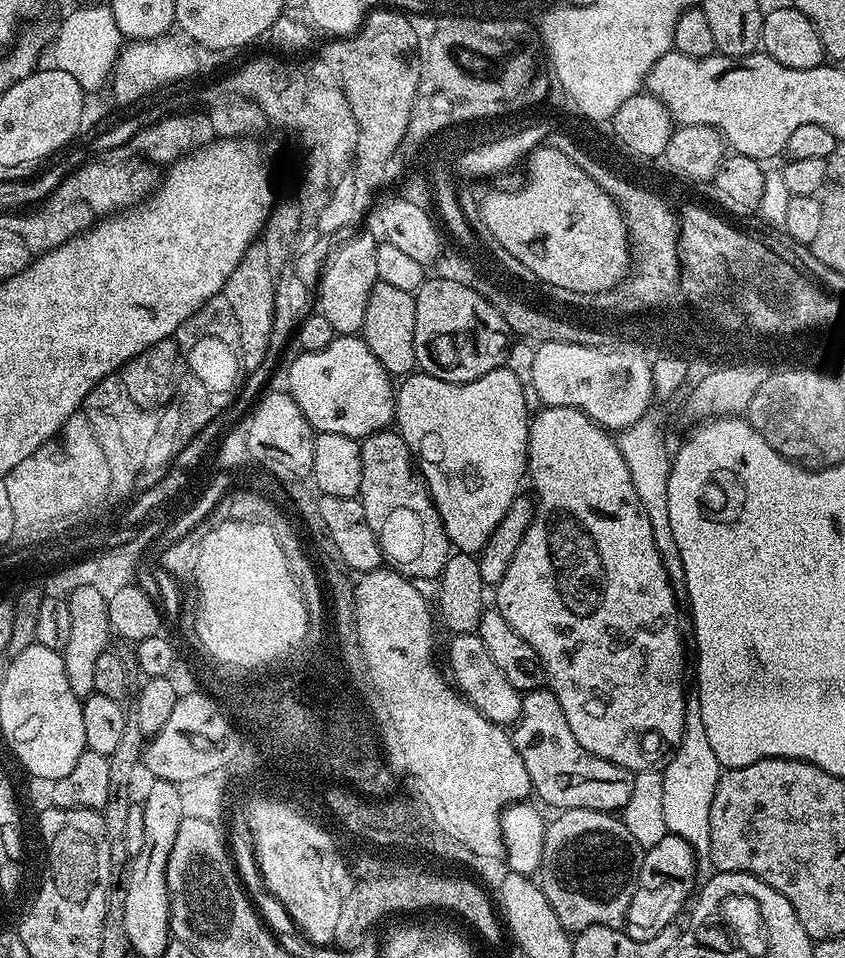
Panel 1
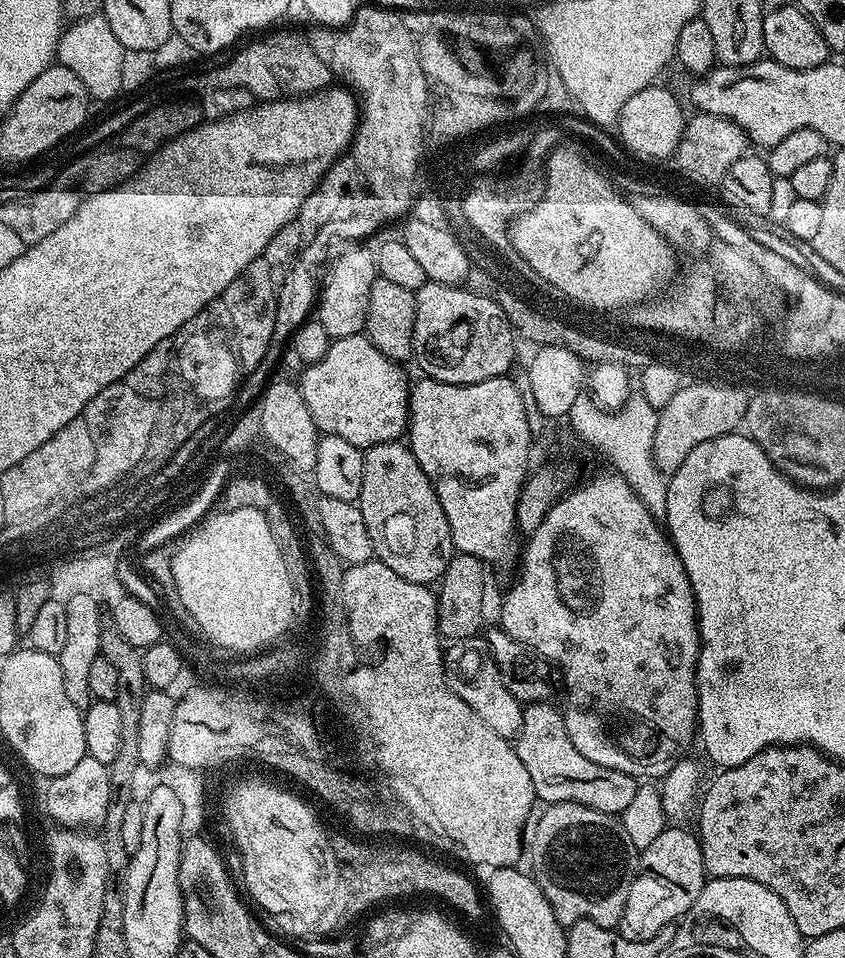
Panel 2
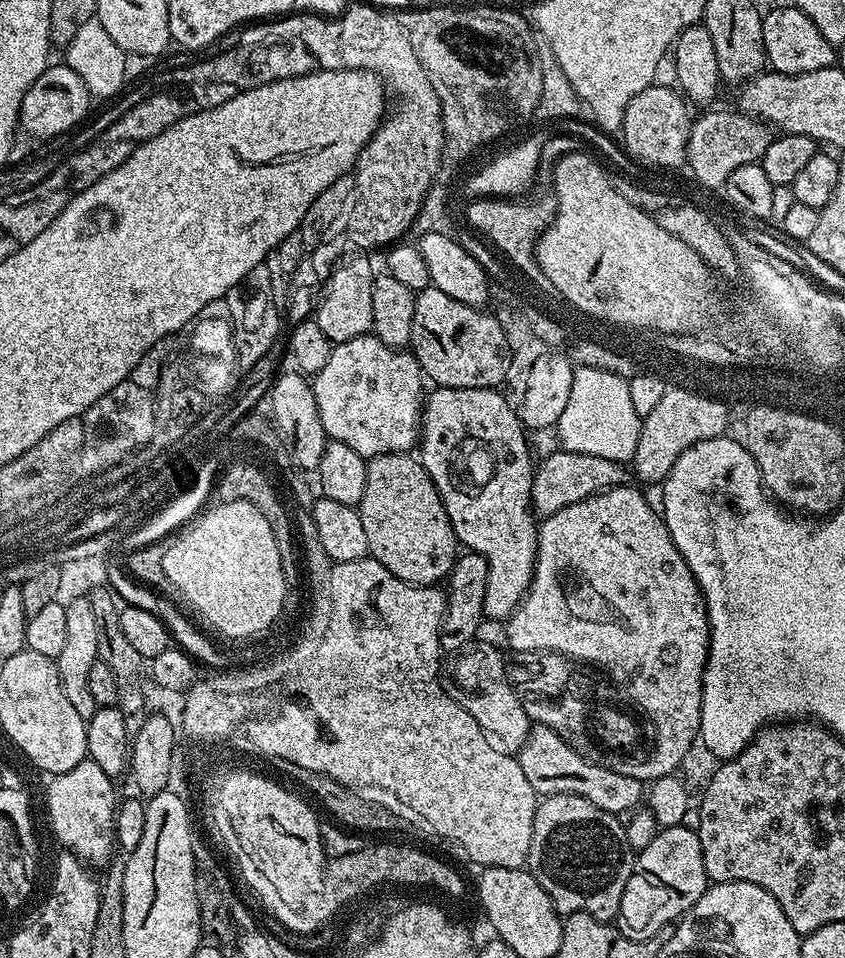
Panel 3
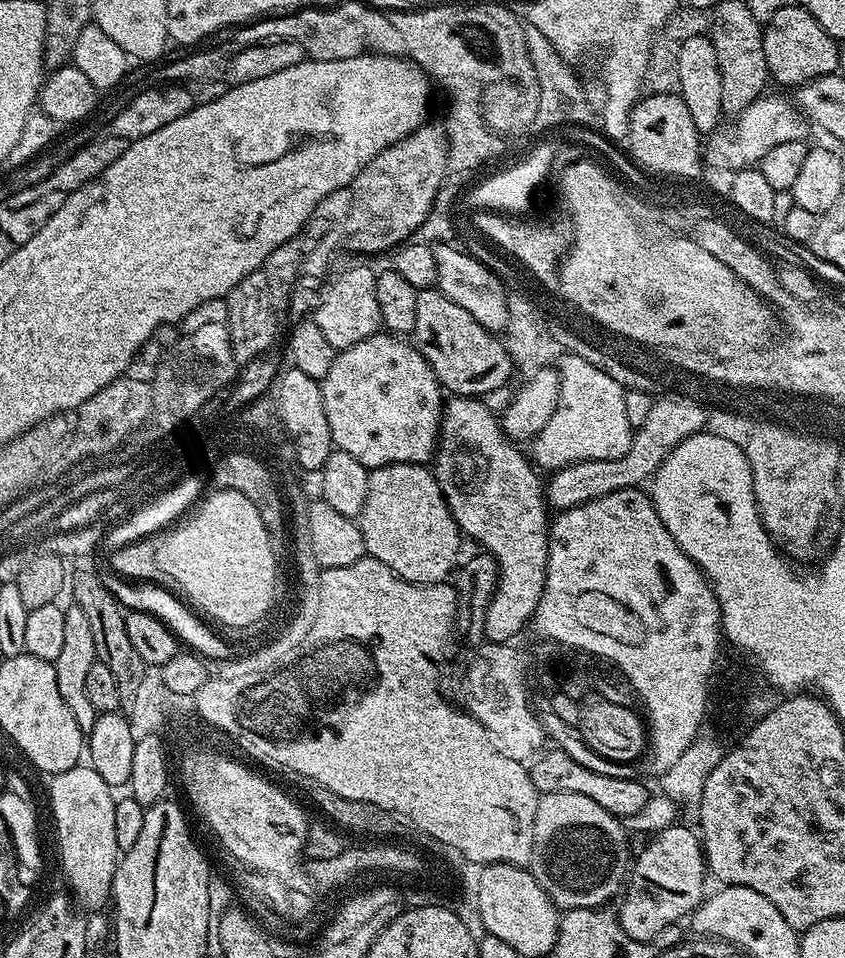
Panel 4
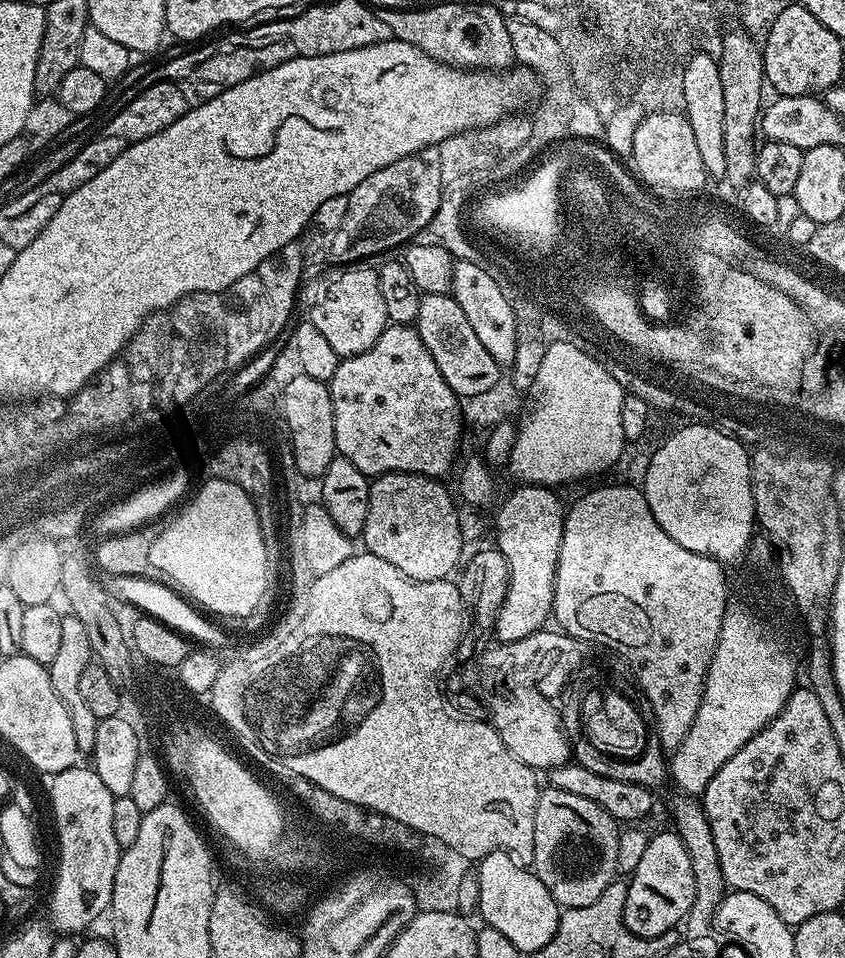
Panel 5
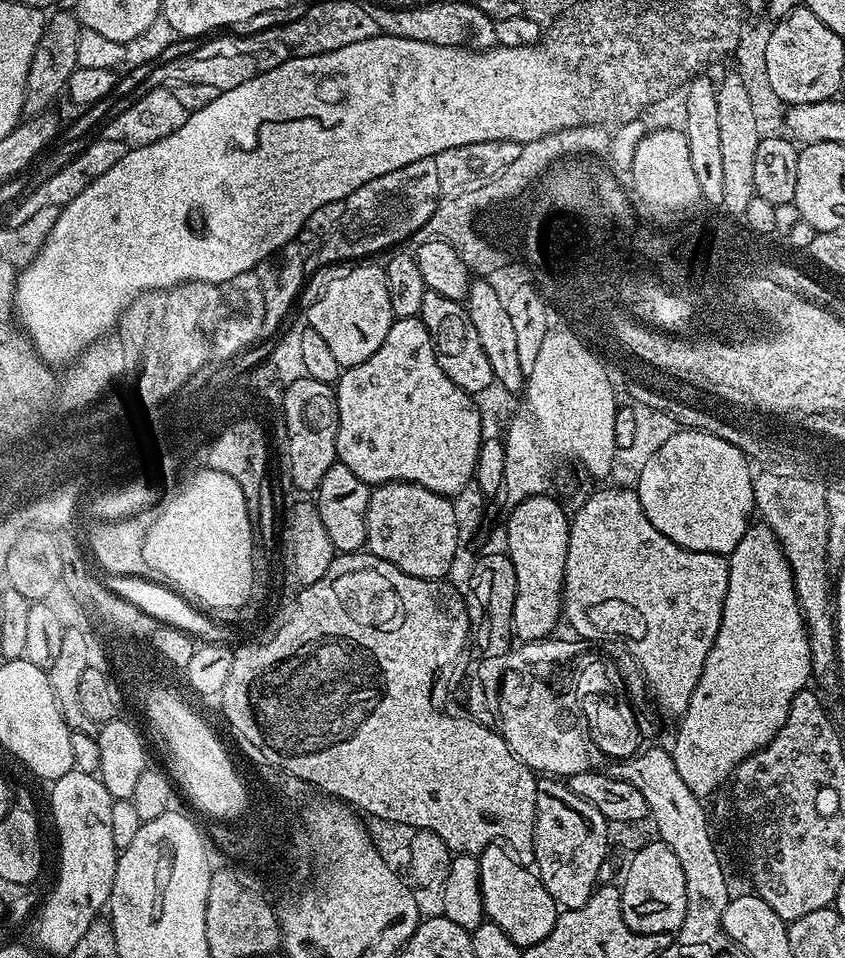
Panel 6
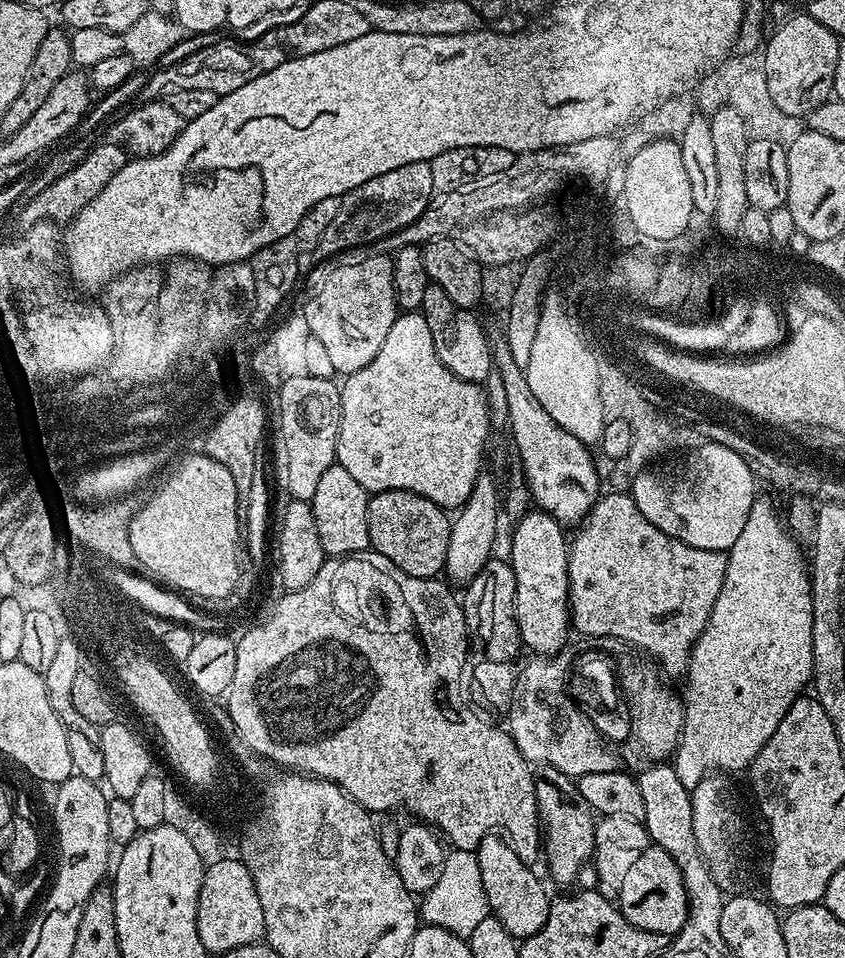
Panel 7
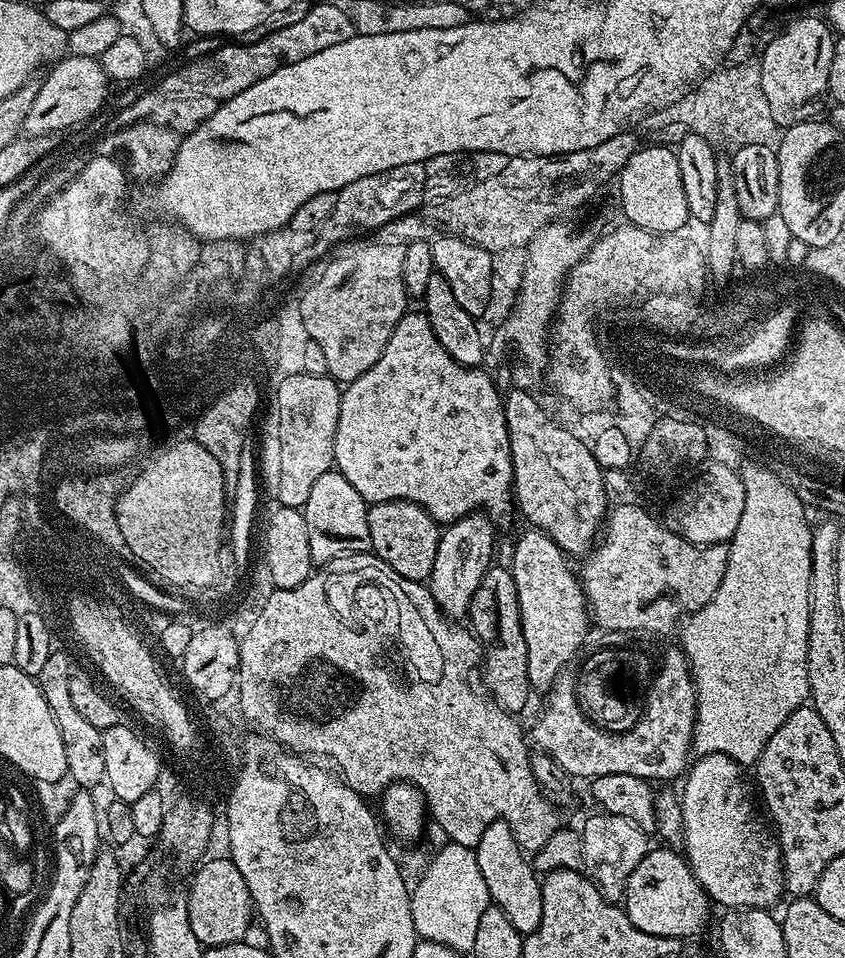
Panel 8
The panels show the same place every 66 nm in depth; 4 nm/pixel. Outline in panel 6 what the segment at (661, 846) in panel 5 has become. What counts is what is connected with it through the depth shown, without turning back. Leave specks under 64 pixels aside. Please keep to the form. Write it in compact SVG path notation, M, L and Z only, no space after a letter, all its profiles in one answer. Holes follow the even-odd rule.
M659 838L649 843L643 843L631 853L632 861L624 872L624 884L620 888L620 909L624 924L630 926L632 932L642 934L676 934L682 926L682 920L686 915L686 879L682 874L681 863L670 846L666 845Z

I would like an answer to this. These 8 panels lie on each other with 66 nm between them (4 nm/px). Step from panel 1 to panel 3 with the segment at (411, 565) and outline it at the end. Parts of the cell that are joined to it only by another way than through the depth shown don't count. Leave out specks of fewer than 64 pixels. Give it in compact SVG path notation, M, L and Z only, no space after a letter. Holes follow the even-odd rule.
M391 452L373 456L367 461L367 465L366 490L362 490L362 498L358 507L362 527L366 530L366 542L371 559L382 562L382 566L386 566L390 574L394 574L400 580L405 580L407 584L439 585L451 572L452 565L456 562L458 541L450 526L446 506L430 474L426 474L424 465L415 455L407 452Z

